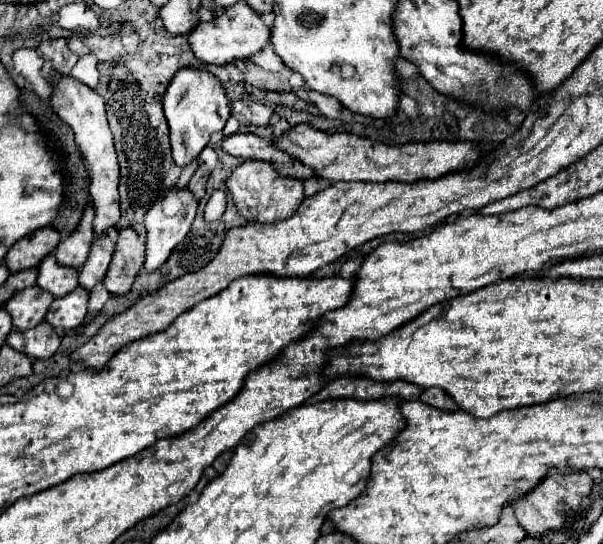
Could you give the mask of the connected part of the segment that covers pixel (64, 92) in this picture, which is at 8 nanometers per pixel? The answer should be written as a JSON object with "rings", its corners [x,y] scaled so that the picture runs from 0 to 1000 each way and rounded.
{"rings":[[[98,142],[91,149],[91,167],[85,178],[85,197],[91,208],[121,237],[124,244],[124,263],[131,278],[138,281],[148,325],[151,325],[151,362],[158,373],[158,432],[177,432],[181,417],[194,417],[201,403],[197,388],[197,300],[194,300],[194,278],[187,263],[187,244],[181,237],[177,215],[174,215],[174,193],[171,182],[138,156],[134,149],[121,142]]]}

